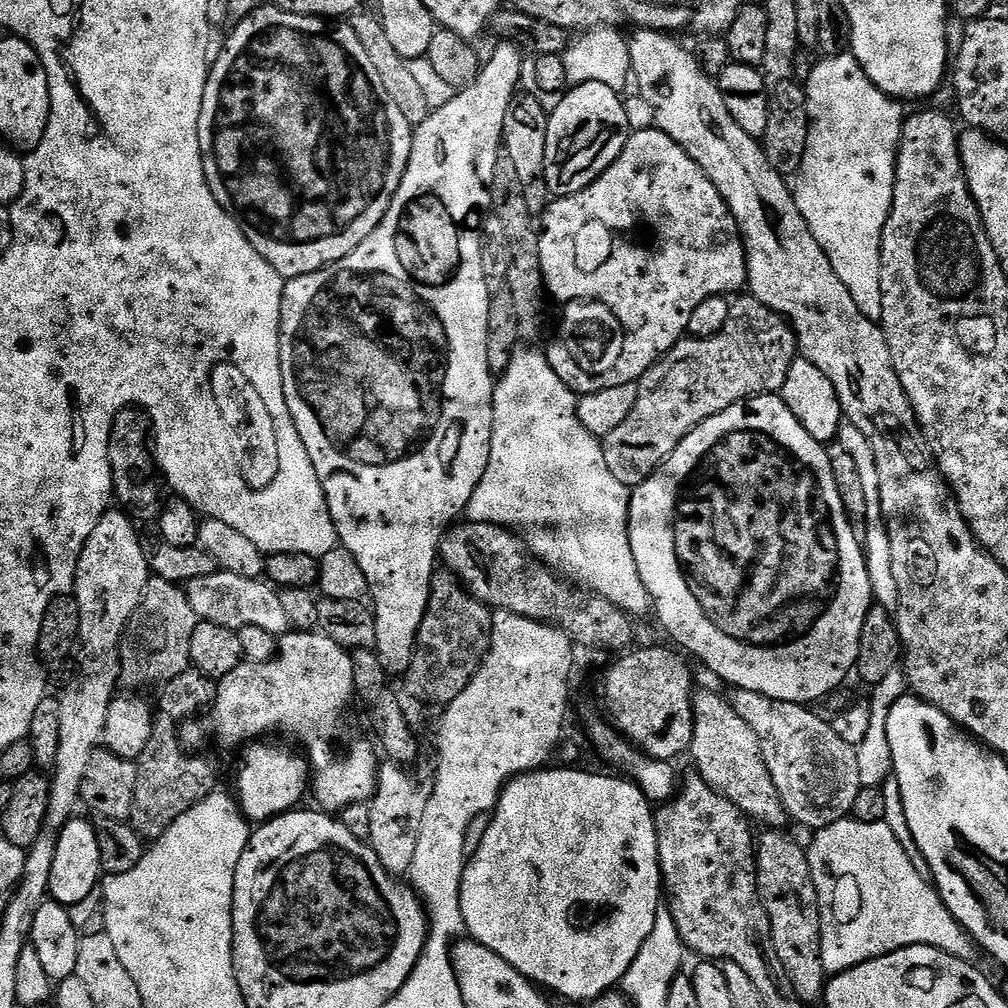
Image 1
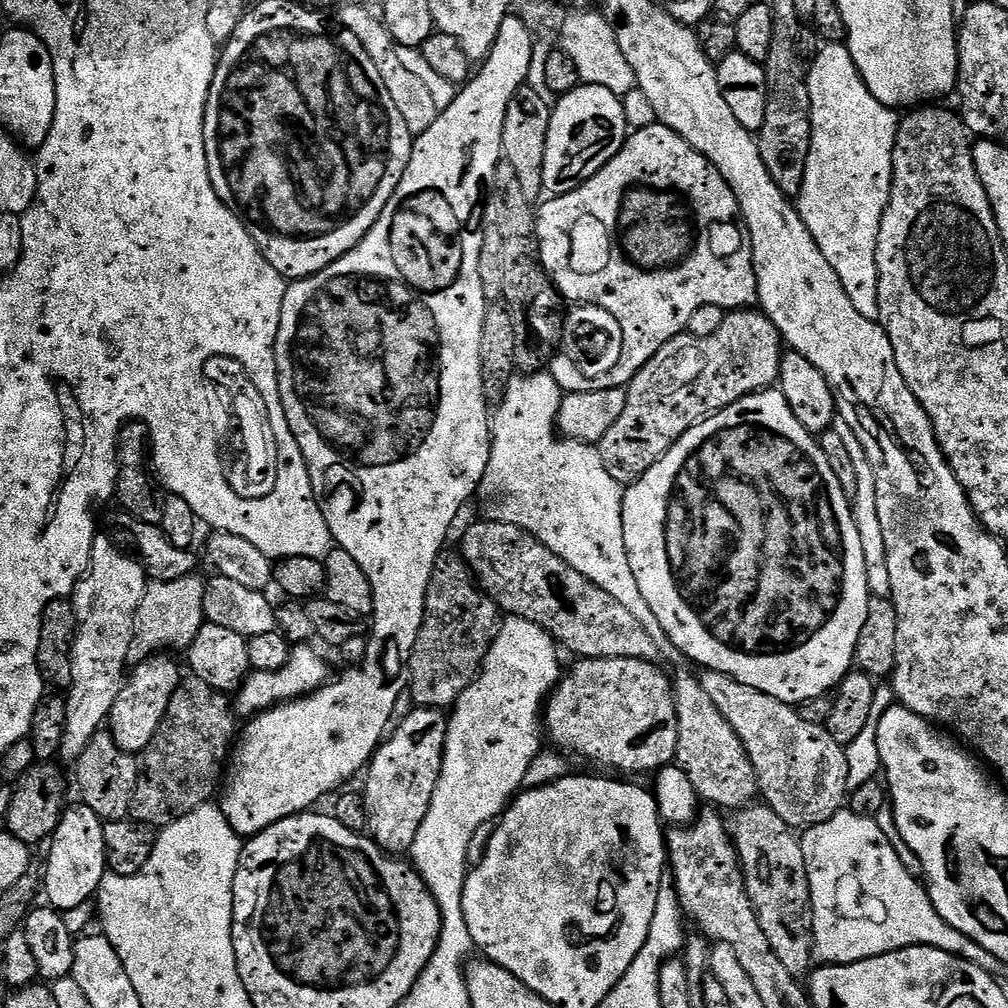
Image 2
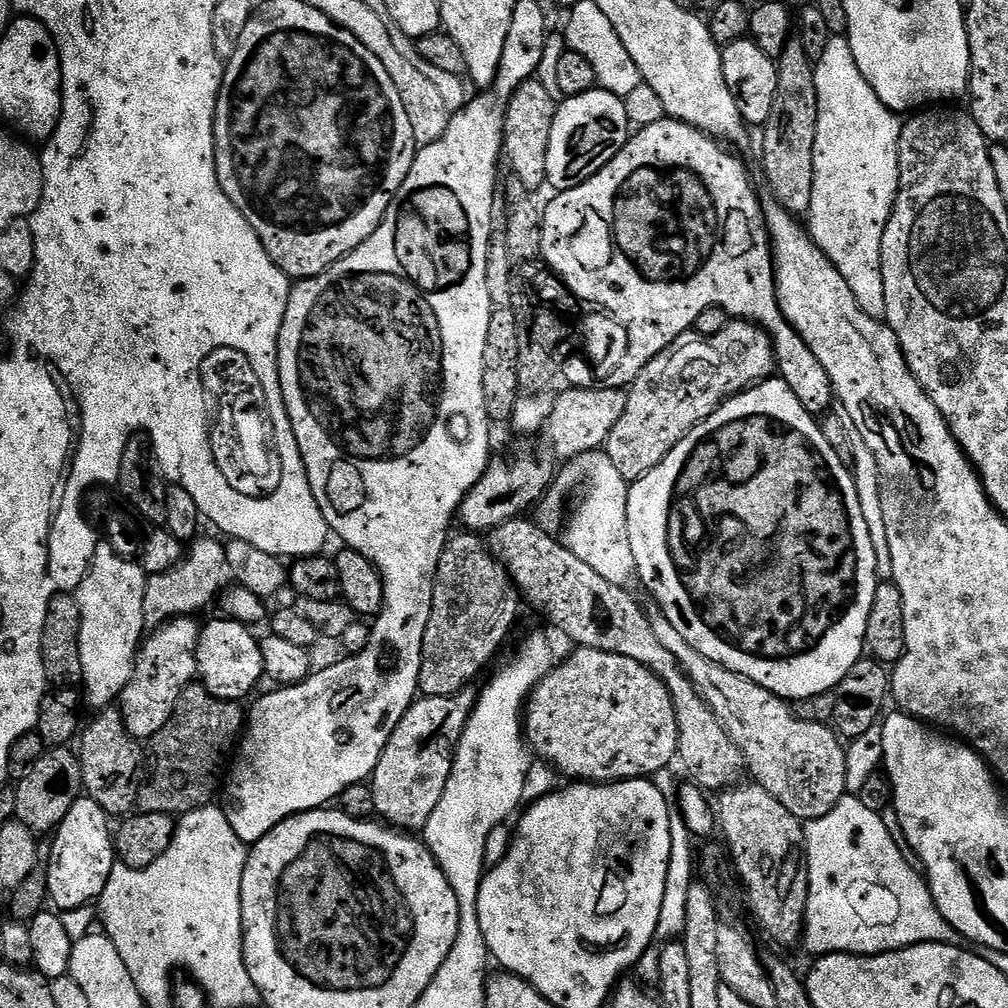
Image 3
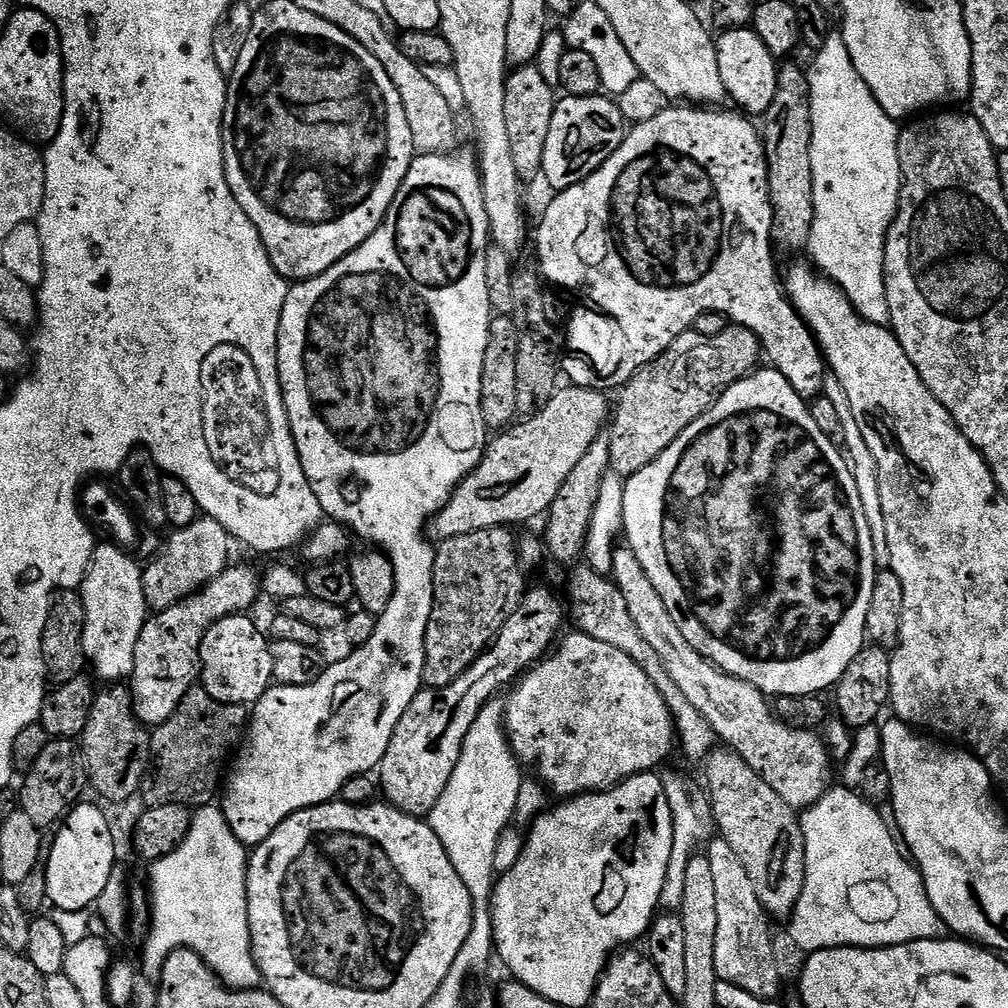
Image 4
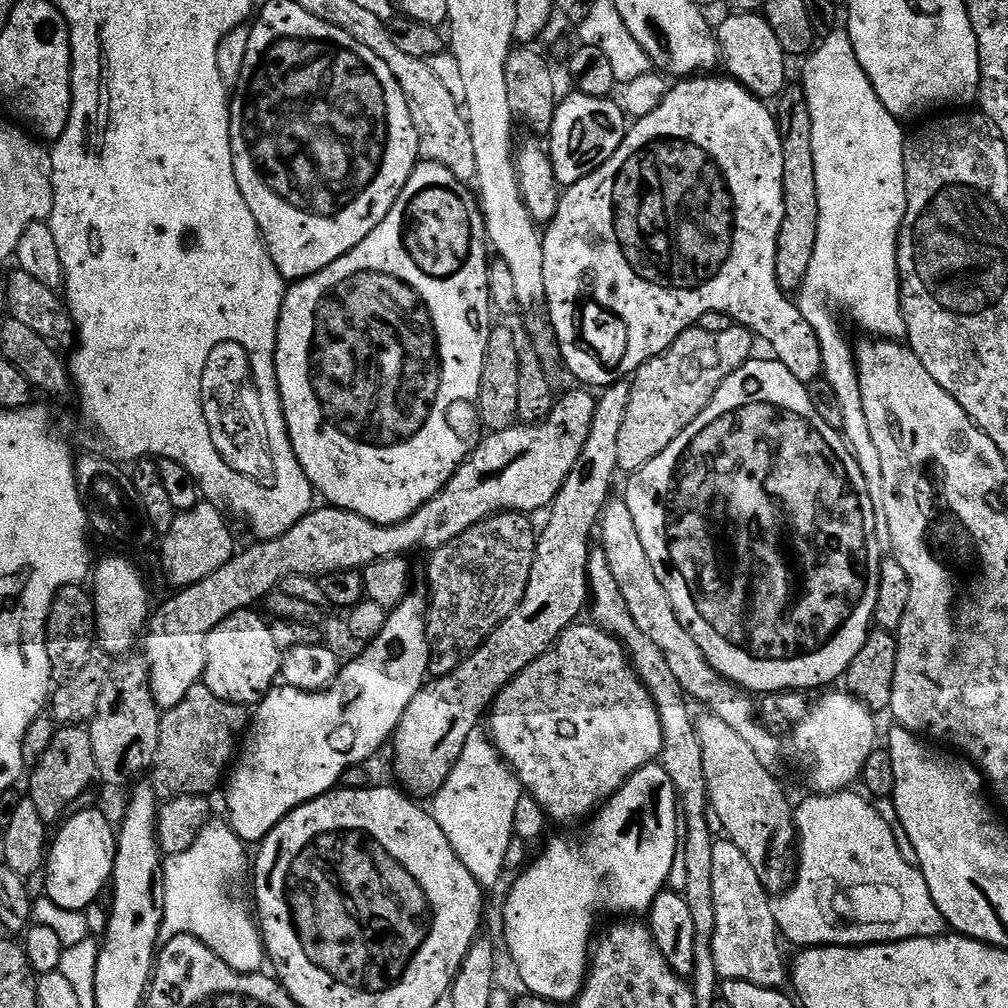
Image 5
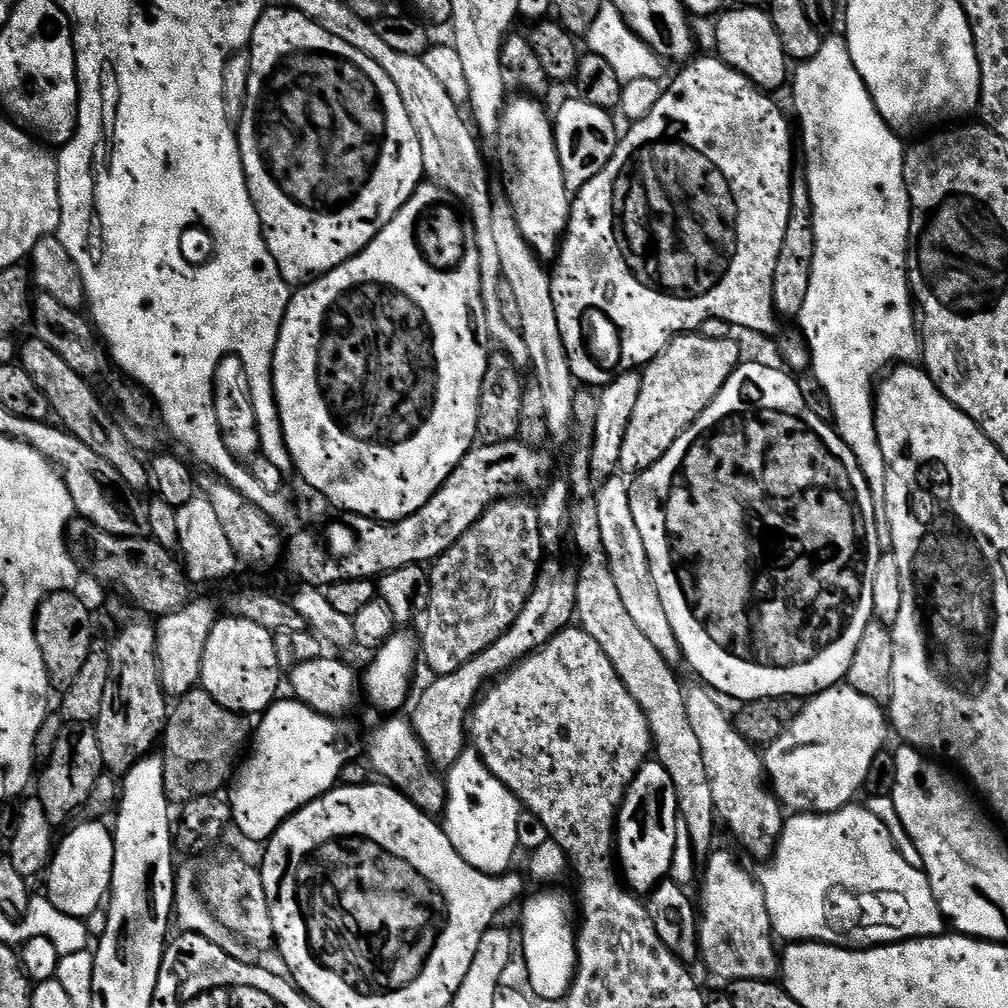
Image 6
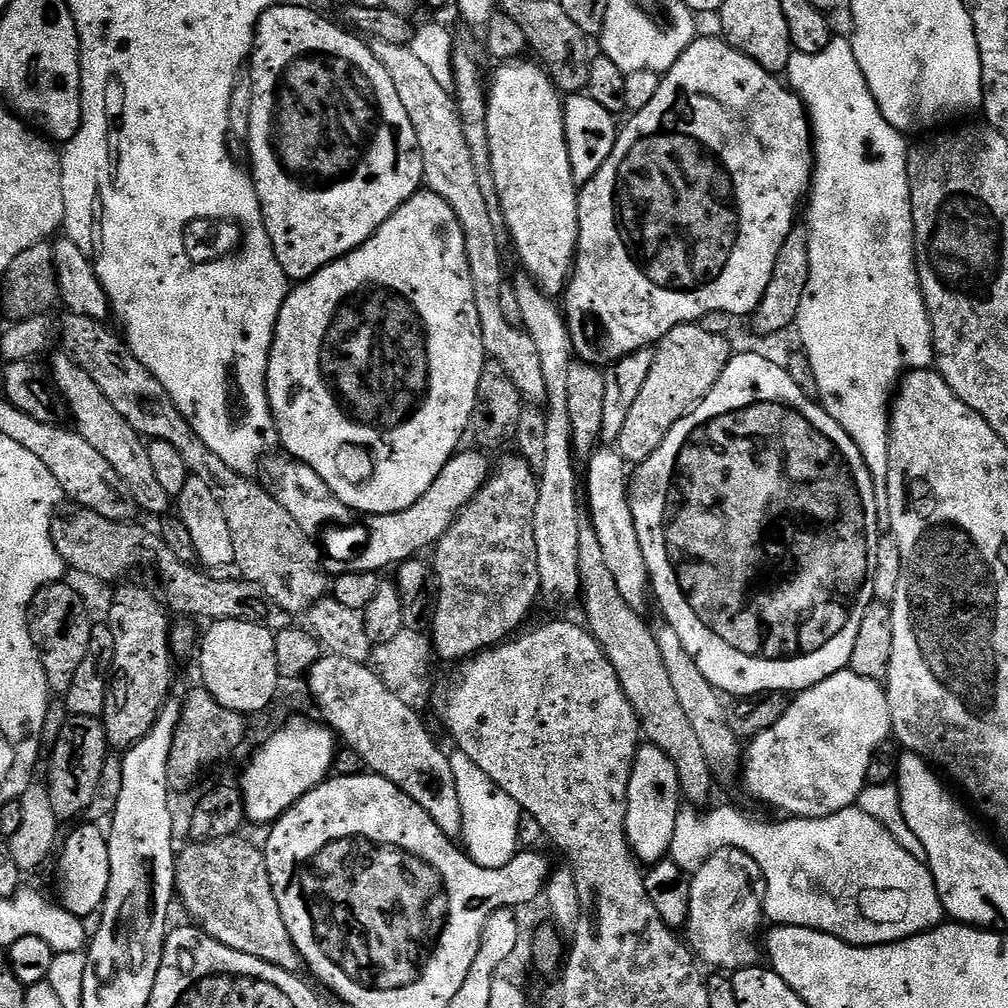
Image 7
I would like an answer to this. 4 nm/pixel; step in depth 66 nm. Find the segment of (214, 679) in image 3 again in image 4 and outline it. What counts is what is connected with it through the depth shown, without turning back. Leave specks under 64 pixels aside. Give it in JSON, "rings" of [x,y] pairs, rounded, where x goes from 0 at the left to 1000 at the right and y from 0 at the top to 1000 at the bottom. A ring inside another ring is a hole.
{"rings":[[[235,609],[220,613],[212,617],[200,633],[197,678],[206,686],[208,692],[216,696],[249,700],[271,682],[270,641],[267,632],[258,628],[257,621],[248,612],[246,609]]]}

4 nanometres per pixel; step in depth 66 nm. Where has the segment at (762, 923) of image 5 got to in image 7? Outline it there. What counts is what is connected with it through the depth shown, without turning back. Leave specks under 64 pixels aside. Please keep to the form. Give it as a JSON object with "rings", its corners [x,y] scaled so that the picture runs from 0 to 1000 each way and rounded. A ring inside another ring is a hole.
{"rings":[[[702,853],[686,870],[681,933],[688,945],[697,955],[699,952],[706,962],[733,962],[743,959],[749,953],[746,951],[750,948],[750,940],[746,938],[745,929],[754,921],[756,893],[751,886],[749,889],[741,885],[737,875],[726,866],[725,859],[714,853]]]}

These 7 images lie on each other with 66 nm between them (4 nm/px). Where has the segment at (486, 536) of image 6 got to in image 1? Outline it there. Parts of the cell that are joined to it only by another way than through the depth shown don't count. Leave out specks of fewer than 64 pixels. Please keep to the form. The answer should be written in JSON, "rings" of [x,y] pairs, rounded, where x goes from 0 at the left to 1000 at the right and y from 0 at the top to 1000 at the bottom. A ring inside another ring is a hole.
{"rings":[[[434,565],[427,577],[427,593],[423,601],[423,609],[419,613],[419,621],[415,625],[413,644],[405,666],[399,672],[401,683],[417,698],[437,698],[443,700],[466,681],[470,669],[478,661],[488,641],[488,613],[490,607],[484,600],[464,588],[463,583],[457,579],[456,574],[443,565]]]}

